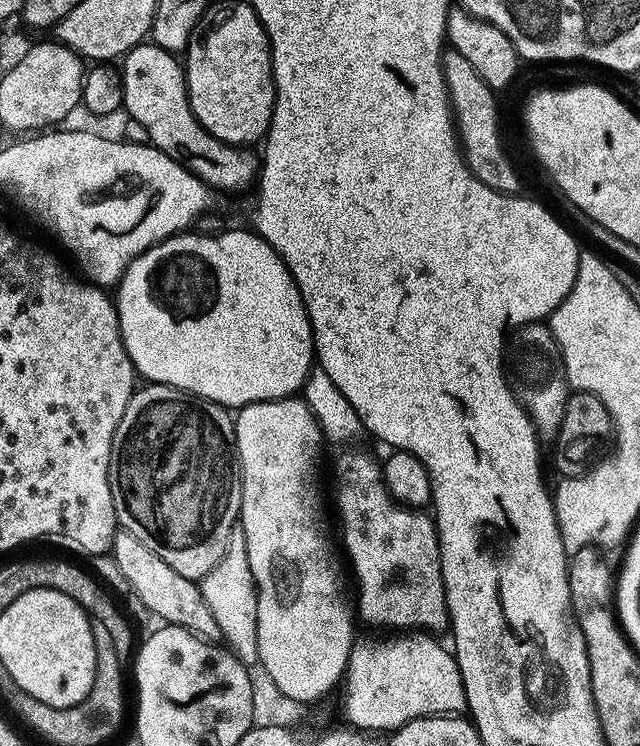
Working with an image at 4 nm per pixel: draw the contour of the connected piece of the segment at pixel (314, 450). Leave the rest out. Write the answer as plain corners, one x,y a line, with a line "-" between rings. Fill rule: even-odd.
302,398
260,400
257,404
246,404
235,413
234,423
242,486
238,527
244,531
250,574
256,583
258,664
274,678
283,694
294,702
310,706
345,679
357,635
354,608
350,596
344,593
344,576
340,573
328,528
324,525
320,447
326,436
320,421

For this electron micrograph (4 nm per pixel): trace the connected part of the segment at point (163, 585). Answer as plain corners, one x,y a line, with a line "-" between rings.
120,530
112,540
110,556
116,559
116,568
120,571
120,576
132,587
132,592
153,612
156,616
161,616
165,625
173,628
184,628
188,632
193,632
201,640
209,642
223,641
224,635
218,626
217,619
210,612
210,606
206,606
206,598
202,598
200,586
197,581
190,578
182,578
174,566
166,566
150,546
138,542
134,534

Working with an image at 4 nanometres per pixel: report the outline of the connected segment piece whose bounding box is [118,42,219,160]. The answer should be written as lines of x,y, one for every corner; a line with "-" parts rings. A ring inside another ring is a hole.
151,42
136,44
122,57
118,69
124,92
123,111
128,111
133,122
144,127
145,134
149,136
145,137
155,147
175,160
178,160
178,144
182,144
185,154
194,156
214,151
219,141
196,121
188,101
184,65
173,53

